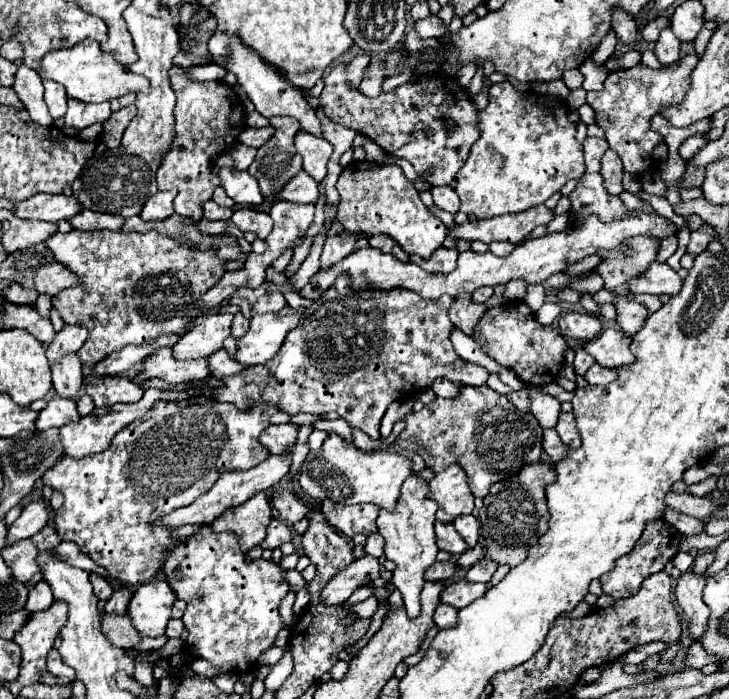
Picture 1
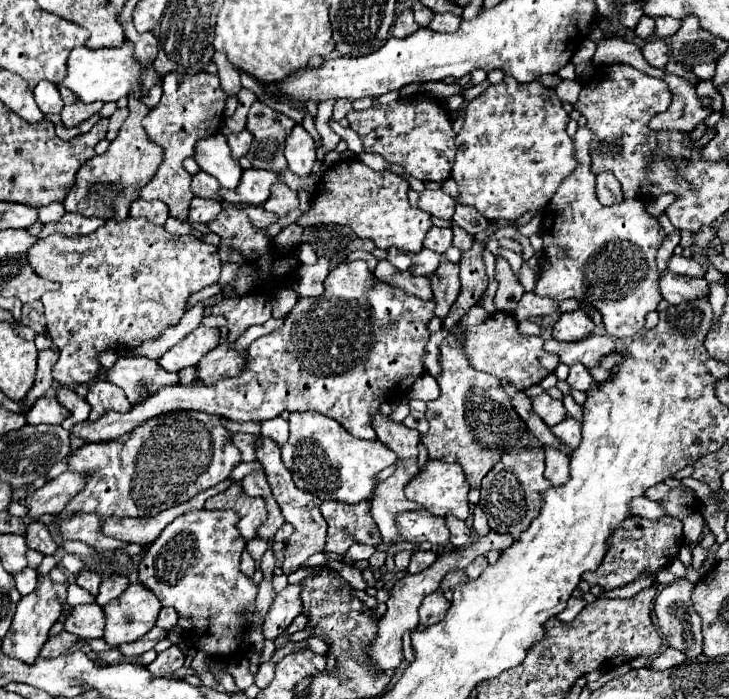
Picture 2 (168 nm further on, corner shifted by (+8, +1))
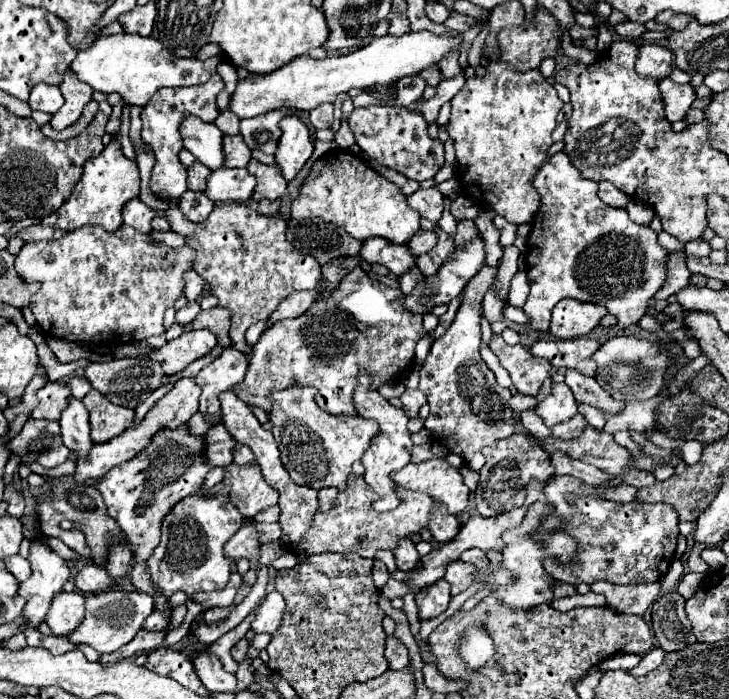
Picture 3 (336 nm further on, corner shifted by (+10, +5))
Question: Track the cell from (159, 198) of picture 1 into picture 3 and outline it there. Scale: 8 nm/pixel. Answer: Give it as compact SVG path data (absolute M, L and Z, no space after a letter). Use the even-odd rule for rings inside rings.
M132 199L132 201L128 201L124 205L122 217L124 217L124 223L130 225L130 227L134 227L136 231L150 233L152 231L150 223L156 217L156 213L148 205L144 205L140 199Z

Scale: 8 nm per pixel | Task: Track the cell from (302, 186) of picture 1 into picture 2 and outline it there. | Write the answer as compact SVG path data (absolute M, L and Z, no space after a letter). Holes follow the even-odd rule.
M246 169L242 171L242 179L234 191L226 191L220 187L222 201L228 201L232 205L264 205L264 201L270 195L270 187L280 177L274 171L258 171L258 169Z

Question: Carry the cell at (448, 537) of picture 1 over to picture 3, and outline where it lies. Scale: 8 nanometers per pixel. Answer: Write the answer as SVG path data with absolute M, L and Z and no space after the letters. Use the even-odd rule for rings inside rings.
M350 475L348 477L348 491L340 493L336 489L320 489L320 509L316 513L316 519L304 535L304 543L300 543L296 555L300 561L300 555L316 555L324 551L332 553L356 553L360 557L372 559L378 549L396 549L398 541L404 537L412 537L416 533L422 533L422 529L430 527L430 515L434 511L436 501L430 499L424 493L404 491L400 487L400 495L404 495L404 503L400 507L380 515L372 509L372 489L364 489L364 479Z

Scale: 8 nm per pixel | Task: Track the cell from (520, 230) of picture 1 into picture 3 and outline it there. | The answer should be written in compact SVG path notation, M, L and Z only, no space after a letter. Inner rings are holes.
M420 229L412 237L412 243L408 243L408 247L412 247L412 251L416 251L416 255L422 255L422 253L432 251L432 247L436 247L436 243L438 243L438 235L434 231Z

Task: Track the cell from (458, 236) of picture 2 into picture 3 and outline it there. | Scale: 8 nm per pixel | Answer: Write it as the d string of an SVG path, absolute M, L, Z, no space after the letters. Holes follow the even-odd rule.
M432 187L432 189L418 189L408 197L408 205L416 209L422 217L430 221L438 221L444 211L444 195Z

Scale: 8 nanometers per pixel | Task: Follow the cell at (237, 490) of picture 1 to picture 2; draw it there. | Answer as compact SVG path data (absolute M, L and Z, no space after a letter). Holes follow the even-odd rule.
M222 481L216 487L210 487L202 493L198 493L196 497L192 497L190 501L176 505L172 509L166 509L162 513L158 513L156 517L144 517L144 519L120 519L120 517L110 517L110 519L102 519L102 533L106 537L114 537L118 541L124 543L138 543L138 545L148 545L152 541L158 539L158 535L162 533L162 529L178 515L192 511L192 509L202 509L204 501L216 493L222 493L230 487L230 483L234 481Z

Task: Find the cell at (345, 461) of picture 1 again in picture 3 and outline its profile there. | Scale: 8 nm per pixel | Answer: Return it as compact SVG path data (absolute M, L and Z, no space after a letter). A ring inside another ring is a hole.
M292 387L276 393L276 407L270 411L274 423L272 433L280 447L280 459L298 485L322 489L336 487L346 491L346 479L352 473L352 463L360 461L378 437L376 421L364 417L342 417L322 411L314 401L314 387Z

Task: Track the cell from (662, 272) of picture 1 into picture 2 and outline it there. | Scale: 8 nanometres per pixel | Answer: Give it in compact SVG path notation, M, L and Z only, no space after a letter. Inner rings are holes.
M672 271L662 273L660 291L662 291L662 297L670 305L678 305L684 301L694 301L694 299L702 299L702 297L710 295L710 287L708 287L706 279L684 277L684 275L676 275Z

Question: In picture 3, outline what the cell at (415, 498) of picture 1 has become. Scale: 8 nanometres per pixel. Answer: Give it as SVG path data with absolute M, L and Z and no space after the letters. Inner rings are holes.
M362 371L360 373L360 385L354 391L354 403L356 403L356 411L366 417L366 419L374 419L380 425L380 435L376 439L376 443L372 443L372 447L364 453L362 465L366 467L364 479L366 483L372 485L374 493L378 495L378 499L372 503L372 507L380 513L392 511L394 507L398 507L402 503L402 499L396 493L396 483L390 479L390 473L396 471L398 467L404 467L410 463L410 451L412 451L412 439L410 439L410 431L408 431L408 415L402 409L392 407L378 391L370 389L372 379L368 379L368 375Z

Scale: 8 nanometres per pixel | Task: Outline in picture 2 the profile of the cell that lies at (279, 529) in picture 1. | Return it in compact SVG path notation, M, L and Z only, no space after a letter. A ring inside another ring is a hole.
M250 539L250 541L248 541L246 551L248 551L250 557L254 559L256 567L260 565L260 559L262 559L262 555L266 553L266 549L268 549L268 541L264 541L264 539Z

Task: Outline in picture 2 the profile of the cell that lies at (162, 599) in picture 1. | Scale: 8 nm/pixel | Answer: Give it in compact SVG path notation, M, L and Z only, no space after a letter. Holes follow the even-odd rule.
M130 583L114 603L106 603L102 609L106 617L102 639L110 647L120 647L144 637L154 627L162 605L142 583Z

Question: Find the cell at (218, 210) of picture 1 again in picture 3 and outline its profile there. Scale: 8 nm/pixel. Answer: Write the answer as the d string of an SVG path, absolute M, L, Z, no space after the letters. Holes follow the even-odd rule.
M186 191L182 197L180 197L180 211L194 223L200 223L204 221L210 211L214 209L214 201L210 201L204 193L196 193L196 191Z

